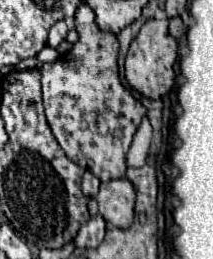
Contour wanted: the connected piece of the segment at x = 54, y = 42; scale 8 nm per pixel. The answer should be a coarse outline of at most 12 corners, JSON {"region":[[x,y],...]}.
{"region":[[57,21],[49,31],[49,45],[57,47],[65,35],[65,21]]}

